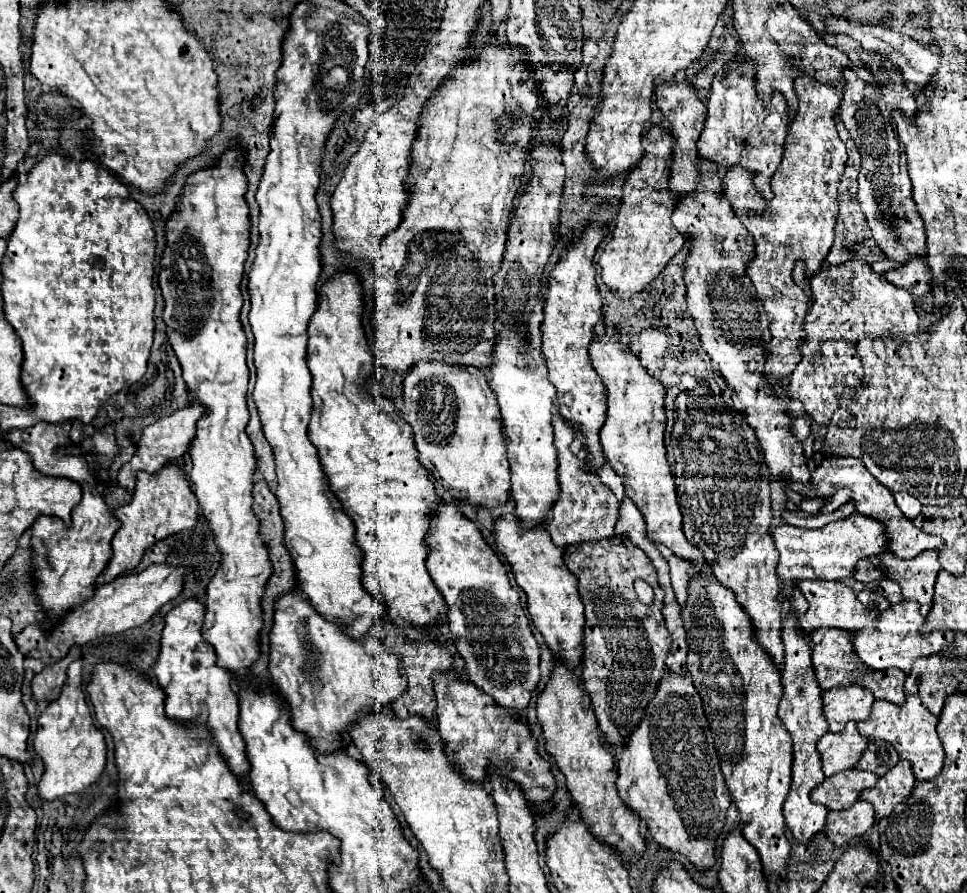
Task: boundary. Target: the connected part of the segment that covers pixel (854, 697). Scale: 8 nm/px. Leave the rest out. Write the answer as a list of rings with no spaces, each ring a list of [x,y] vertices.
[[[851,684],[845,688],[831,688],[823,694],[823,710],[831,732],[841,732],[849,720],[861,722],[871,714],[875,696],[871,690]]]

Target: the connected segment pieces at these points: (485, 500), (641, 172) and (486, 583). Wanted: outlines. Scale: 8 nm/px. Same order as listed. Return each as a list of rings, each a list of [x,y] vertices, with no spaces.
[[[417,362],[403,378],[403,408],[401,418],[413,428],[419,462],[445,486],[459,490],[455,498],[467,500],[473,506],[499,506],[509,498],[509,462],[505,440],[501,434],[501,414],[497,398],[487,384],[487,374],[475,366],[449,366],[445,362]]]
[[[653,126],[645,134],[643,144],[645,154],[629,174],[623,188],[623,204],[611,230],[613,238],[605,244],[599,258],[603,282],[617,290],[619,298],[629,298],[631,294],[641,292],[685,244],[685,234],[679,234],[671,222],[671,214],[681,198],[681,194],[675,194],[669,188],[675,138],[669,128]]]
[[[441,500],[431,524],[433,526],[425,536],[429,548],[427,570],[447,602],[451,640],[465,660],[467,678],[475,682],[475,686],[483,688],[499,706],[521,712],[527,708],[531,694],[539,682],[539,644],[531,632],[529,618],[521,608],[519,592],[513,590],[513,586],[509,584],[507,568],[503,566],[503,562],[483,540],[479,528],[459,512],[457,504]]]

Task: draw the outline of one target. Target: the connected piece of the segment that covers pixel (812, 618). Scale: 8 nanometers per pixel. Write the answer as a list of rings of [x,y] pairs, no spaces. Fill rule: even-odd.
[[[797,580],[793,582],[799,586],[799,590],[803,590],[803,596],[809,602],[809,610],[807,614],[799,616],[801,628],[803,630],[811,630],[811,628],[819,628],[819,626],[833,626],[833,628],[843,628],[843,630],[857,631],[864,628],[868,624],[876,624],[878,621],[879,610],[877,606],[865,606],[857,600],[857,594],[851,586],[843,584],[843,582],[829,582],[829,580]]]

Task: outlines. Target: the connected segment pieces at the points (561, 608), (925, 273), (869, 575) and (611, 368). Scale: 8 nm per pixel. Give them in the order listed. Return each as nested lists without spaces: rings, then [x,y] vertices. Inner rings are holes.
[[[513,514],[497,518],[493,530],[497,550],[507,558],[517,586],[523,588],[523,592],[527,594],[527,610],[533,624],[543,634],[543,640],[553,650],[553,654],[575,668],[583,652],[585,616],[583,602],[577,592],[577,578],[567,570],[563,562],[563,548],[553,544],[547,532],[547,524],[525,528]]]
[[[913,258],[907,264],[899,266],[897,270],[891,270],[885,274],[885,278],[899,286],[909,290],[915,298],[925,298],[931,292],[931,270],[925,264],[923,258]]]
[[[859,562],[859,566],[855,568],[855,579],[865,584],[871,584],[871,582],[885,580],[885,576],[875,568],[873,562]]]
[[[613,330],[613,334],[605,332],[601,336],[595,336],[593,342],[589,344],[589,356],[591,356],[593,368],[601,376],[601,380],[605,384],[605,390],[607,390],[607,420],[601,428],[601,446],[603,446],[605,458],[611,464],[611,468],[623,478],[625,494],[641,510],[641,514],[645,518],[645,524],[647,524],[647,538],[651,542],[665,544],[677,556],[681,556],[685,560],[691,560],[695,564],[693,566],[695,570],[701,570],[705,558],[703,558],[701,550],[695,544],[689,544],[689,540],[683,534],[675,484],[673,484],[673,476],[671,476],[671,468],[669,468],[667,452],[665,452],[665,444],[663,444],[663,434],[665,434],[665,404],[663,404],[665,388],[655,376],[649,374],[649,370],[641,364],[639,356],[633,354],[629,346],[621,346],[619,338],[621,338],[621,334],[617,330]]]

